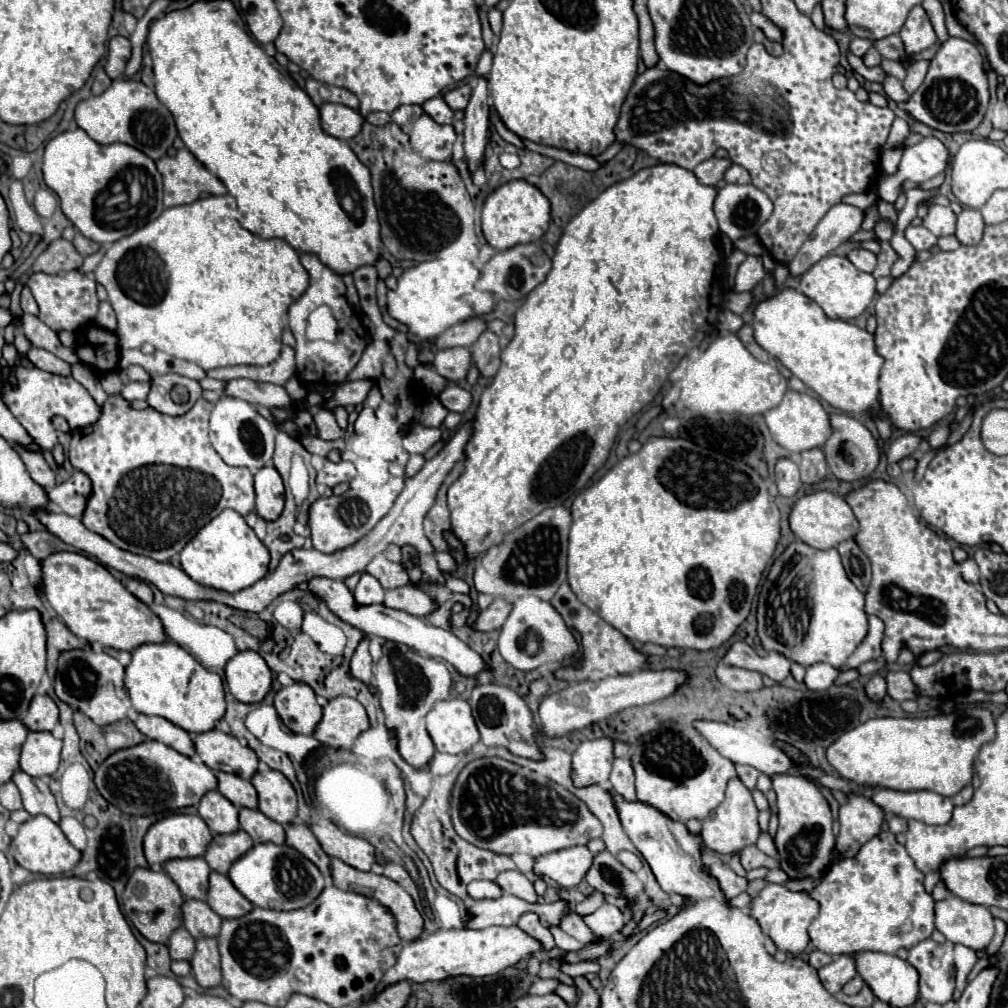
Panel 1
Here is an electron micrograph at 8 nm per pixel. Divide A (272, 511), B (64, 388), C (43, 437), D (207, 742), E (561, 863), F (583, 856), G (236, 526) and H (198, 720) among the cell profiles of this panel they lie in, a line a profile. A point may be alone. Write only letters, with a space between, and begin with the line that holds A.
A
B C
D
E F
G
H

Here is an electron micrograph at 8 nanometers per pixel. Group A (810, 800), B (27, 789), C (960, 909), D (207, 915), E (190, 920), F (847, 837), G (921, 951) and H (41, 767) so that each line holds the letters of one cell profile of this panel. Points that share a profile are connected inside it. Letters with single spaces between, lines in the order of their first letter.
A
B
C
D E
F
G
H

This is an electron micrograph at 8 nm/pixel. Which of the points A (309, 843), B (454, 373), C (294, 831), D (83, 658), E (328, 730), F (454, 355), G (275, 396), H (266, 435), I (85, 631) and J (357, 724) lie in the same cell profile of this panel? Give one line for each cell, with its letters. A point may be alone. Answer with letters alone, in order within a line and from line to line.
A C
B F
D
E J
G
H
I

